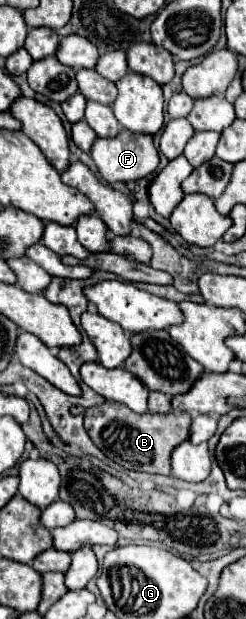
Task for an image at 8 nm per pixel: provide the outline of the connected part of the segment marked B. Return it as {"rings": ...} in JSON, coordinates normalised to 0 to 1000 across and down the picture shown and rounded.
{"rings":[[[423,648],[415,654],[366,658],[341,667],[341,693],[374,706],[382,719],[447,738],[463,748],[537,761],[691,767],[691,732],[699,725],[764,709],[772,667],[545,667],[504,651]]]}

